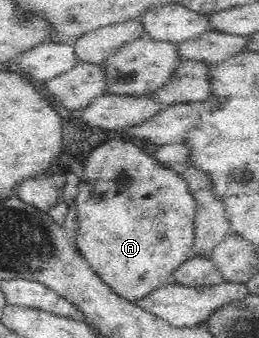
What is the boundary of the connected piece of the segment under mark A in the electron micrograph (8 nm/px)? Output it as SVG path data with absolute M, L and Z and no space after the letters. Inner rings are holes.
M117 138L113 142L107 142L99 148L95 148L89 156L87 156L87 164L85 170L79 176L79 192L77 194L76 203L79 208L79 228L76 230L74 239L75 247L78 253L89 263L89 266L95 271L95 274L114 292L122 295L123 298L131 302L138 302L141 298L149 296L153 290L160 289L161 286L166 286L171 282L172 274L186 262L192 255L192 246L194 245L194 220L196 216L196 204L193 195L190 193L185 180L177 178L173 172L165 170L159 166L159 162L153 160L150 149L137 148L132 141L123 138Z

